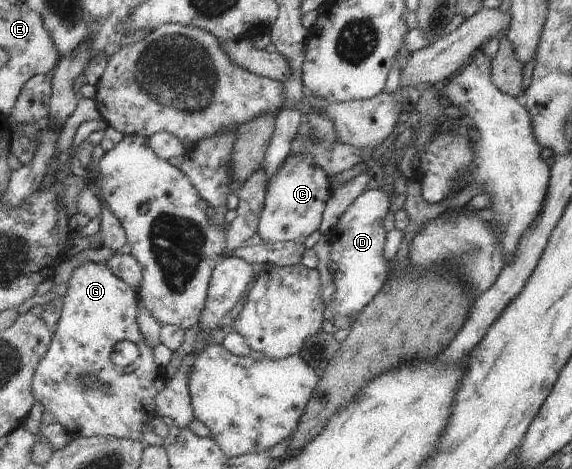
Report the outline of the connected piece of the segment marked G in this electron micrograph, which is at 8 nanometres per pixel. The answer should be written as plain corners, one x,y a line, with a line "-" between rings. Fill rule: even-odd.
85,262
80,265
73,271
68,285
67,293
63,295
60,318
54,326
52,344
33,378
33,397
42,406
42,413
52,413
56,422
63,425
73,437
113,436
143,441
143,427
157,415
156,397
165,389
167,377
165,371
155,363
153,349
147,346
141,333
138,320
141,300
139,291
129,285
129,282
117,277
117,274
102,262
-
119,341
132,341
139,349
139,358
125,370
111,361
111,353
115,349
115,343
-
85,376
97,378
100,386
95,389
88,388
82,383

